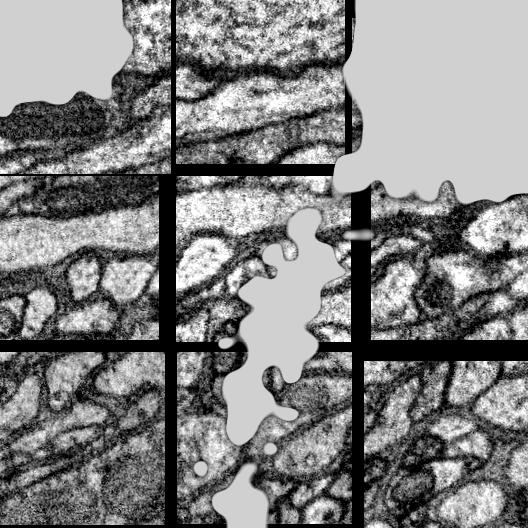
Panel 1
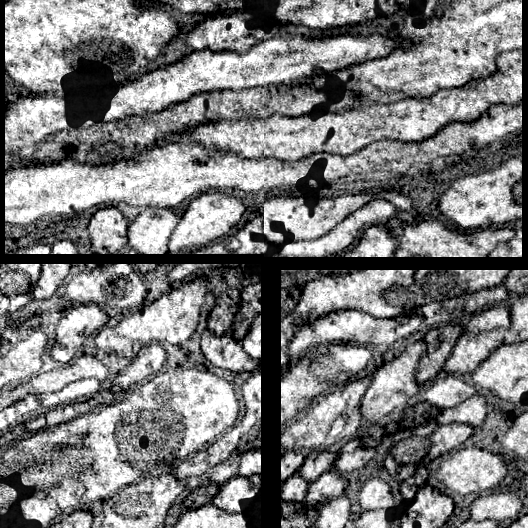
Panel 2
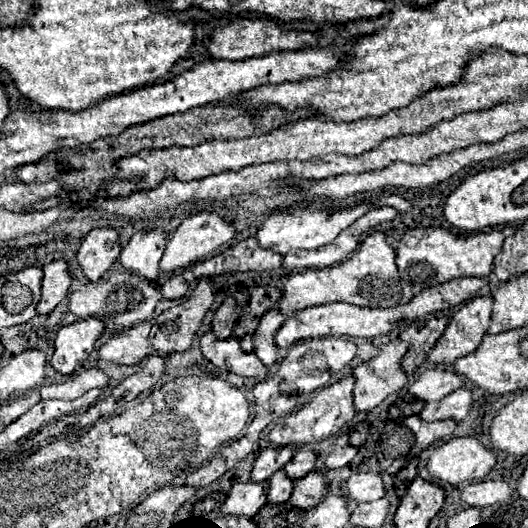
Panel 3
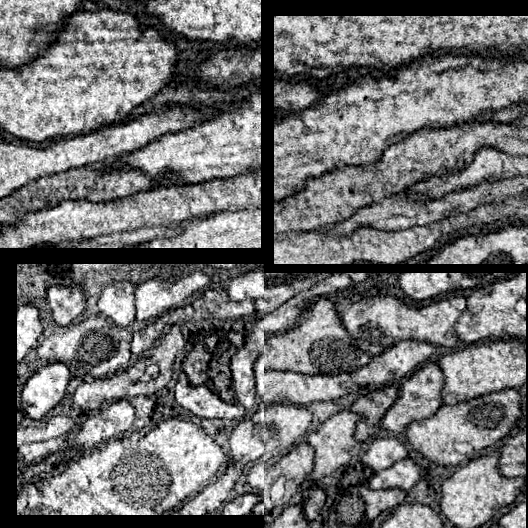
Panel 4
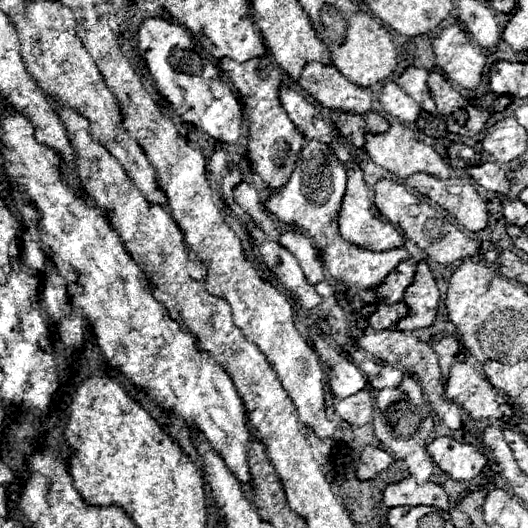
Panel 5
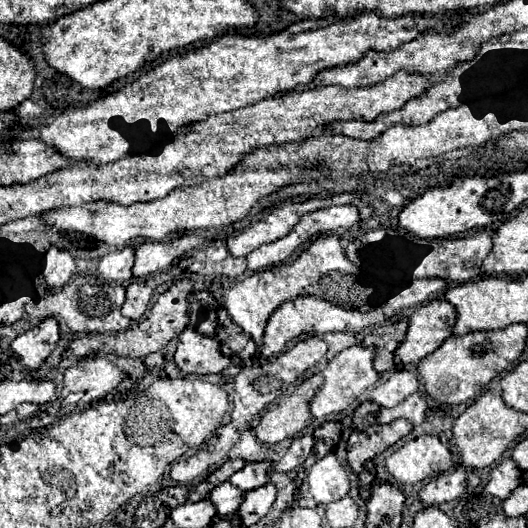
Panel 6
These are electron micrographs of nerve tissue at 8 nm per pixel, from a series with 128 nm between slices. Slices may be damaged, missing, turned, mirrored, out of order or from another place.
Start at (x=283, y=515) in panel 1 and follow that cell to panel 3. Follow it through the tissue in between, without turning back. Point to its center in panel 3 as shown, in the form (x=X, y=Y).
(x=281, y=486)

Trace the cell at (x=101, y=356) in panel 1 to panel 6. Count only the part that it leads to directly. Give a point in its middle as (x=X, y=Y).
(x=34, y=347)

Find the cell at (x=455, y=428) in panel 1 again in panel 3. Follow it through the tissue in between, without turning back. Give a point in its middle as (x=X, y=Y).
(x=435, y=385)

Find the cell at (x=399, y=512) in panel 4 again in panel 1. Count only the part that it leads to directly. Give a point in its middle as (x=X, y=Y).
(x=480, y=503)

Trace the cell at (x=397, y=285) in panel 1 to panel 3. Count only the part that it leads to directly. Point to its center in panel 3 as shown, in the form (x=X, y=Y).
(x=370, y=278)

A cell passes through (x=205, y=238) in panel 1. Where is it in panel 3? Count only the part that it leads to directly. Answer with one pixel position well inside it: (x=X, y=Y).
(x=206, y=232)

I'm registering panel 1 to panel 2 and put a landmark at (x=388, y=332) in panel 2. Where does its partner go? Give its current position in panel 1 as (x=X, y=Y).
(x=372, y=374)

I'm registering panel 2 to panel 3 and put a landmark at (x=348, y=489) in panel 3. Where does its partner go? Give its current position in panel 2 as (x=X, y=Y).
(x=346, y=498)

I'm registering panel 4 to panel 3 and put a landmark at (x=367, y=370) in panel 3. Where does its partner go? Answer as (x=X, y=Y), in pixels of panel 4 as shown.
(x=330, y=435)

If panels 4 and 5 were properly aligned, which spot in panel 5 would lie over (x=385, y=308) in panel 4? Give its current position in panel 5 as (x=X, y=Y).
(x=250, y=133)

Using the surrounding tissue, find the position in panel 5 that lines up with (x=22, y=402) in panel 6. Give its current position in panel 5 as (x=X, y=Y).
(x=521, y=466)

